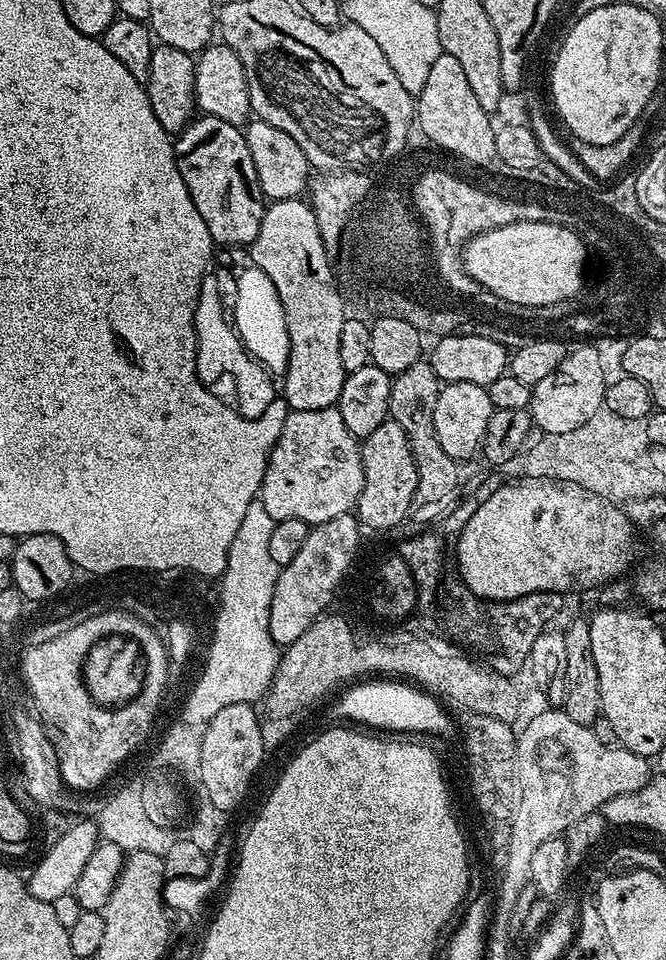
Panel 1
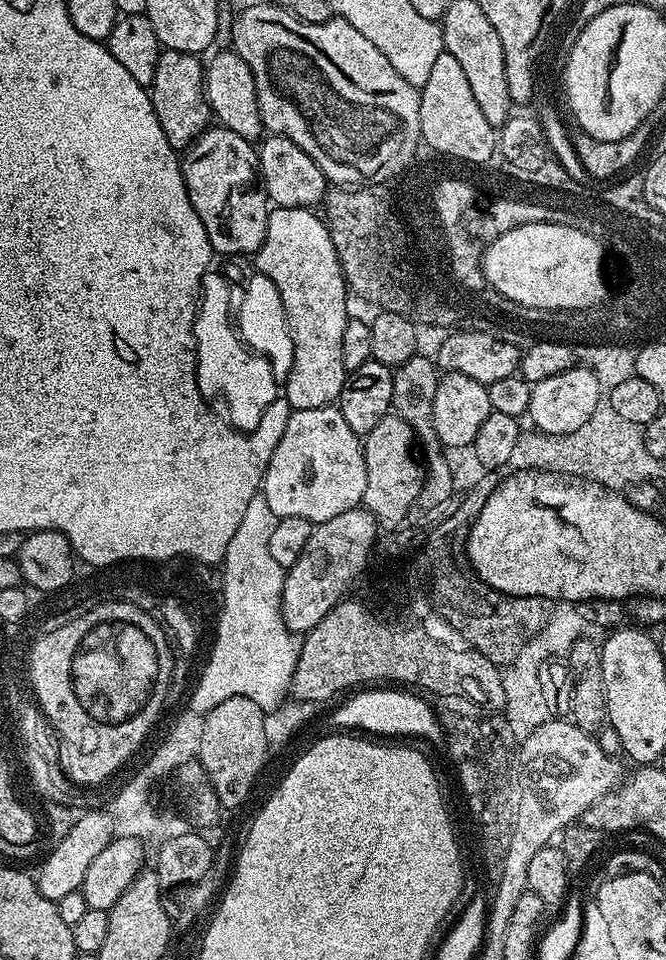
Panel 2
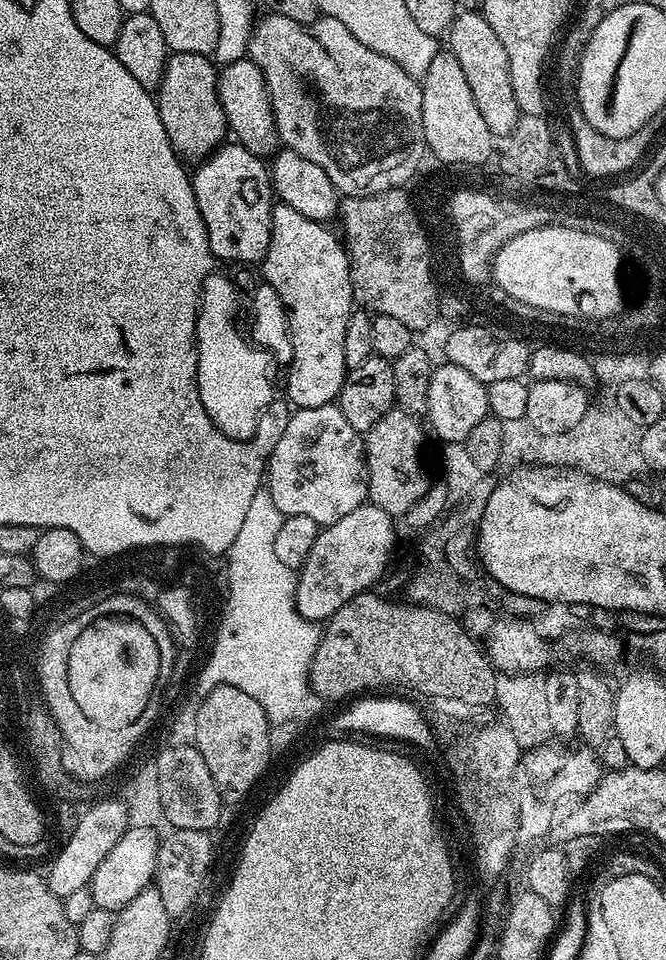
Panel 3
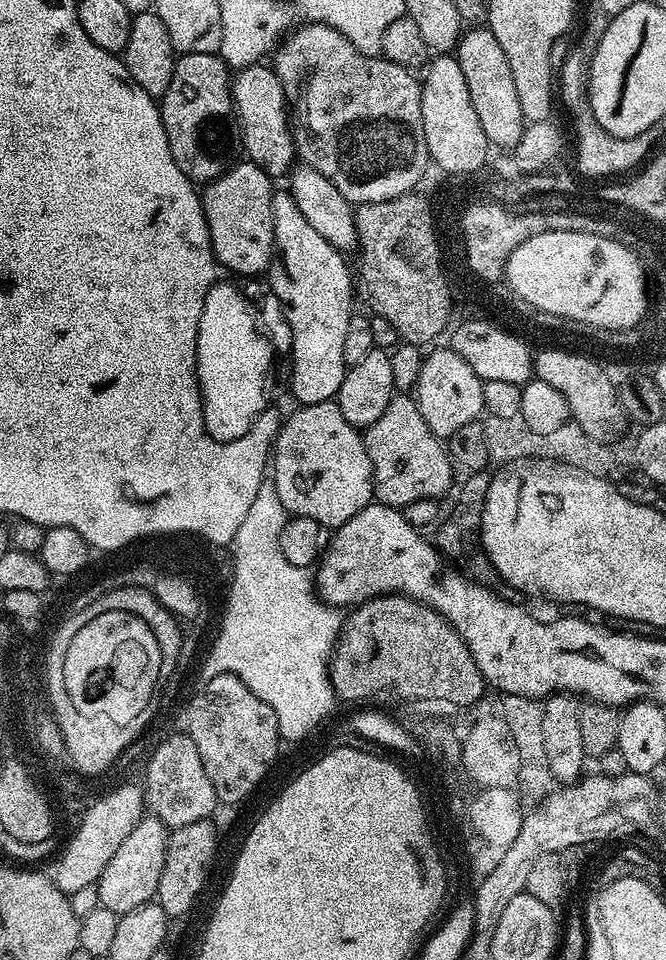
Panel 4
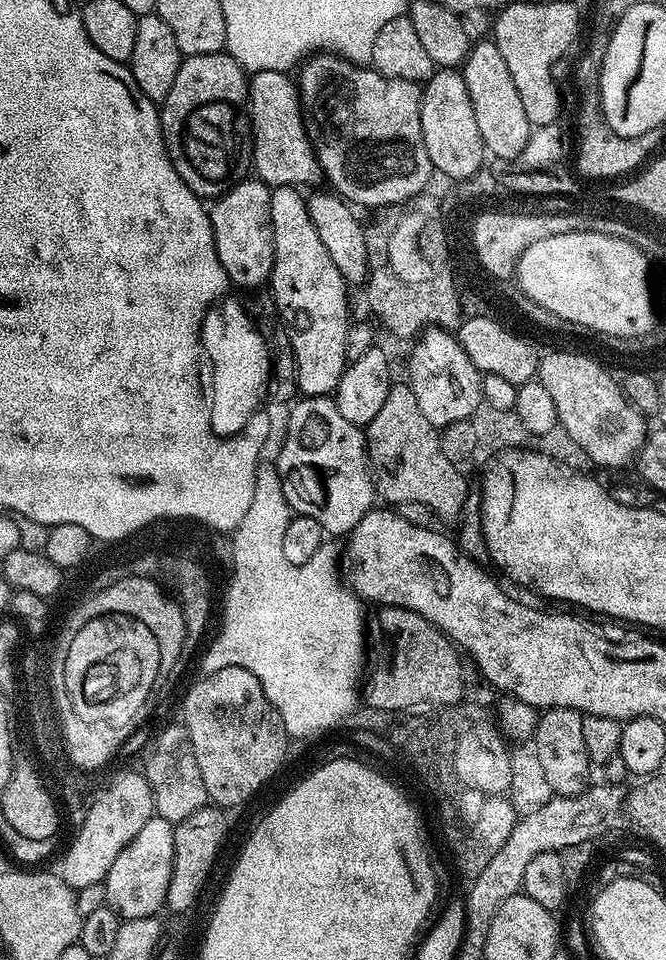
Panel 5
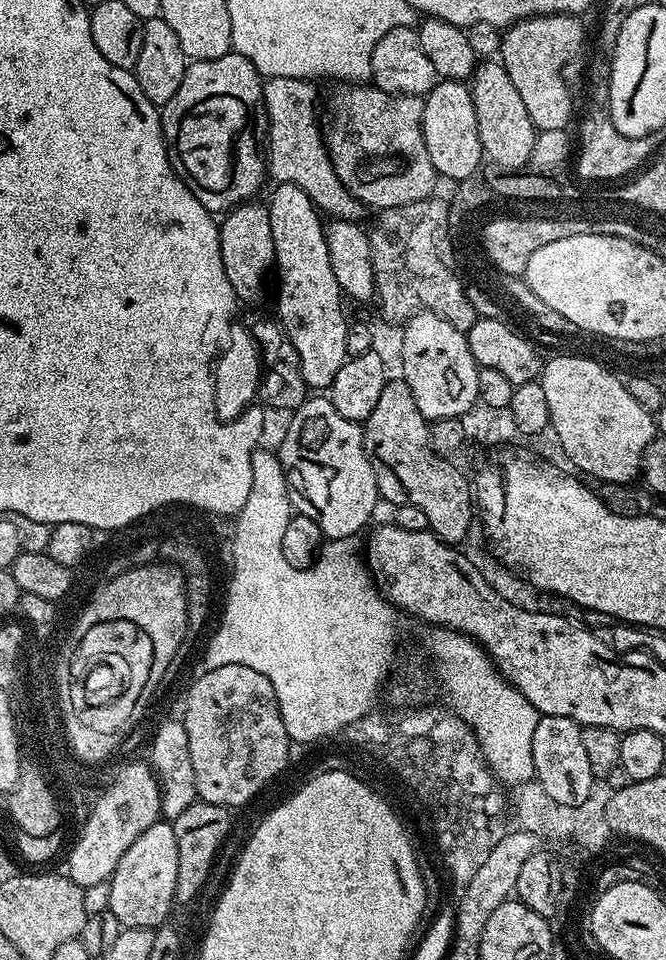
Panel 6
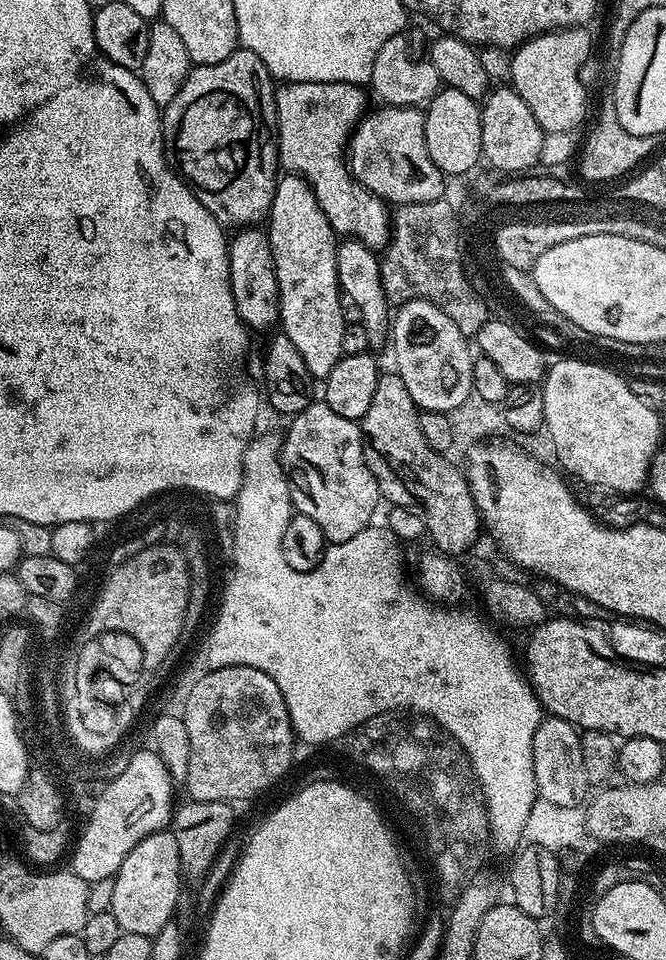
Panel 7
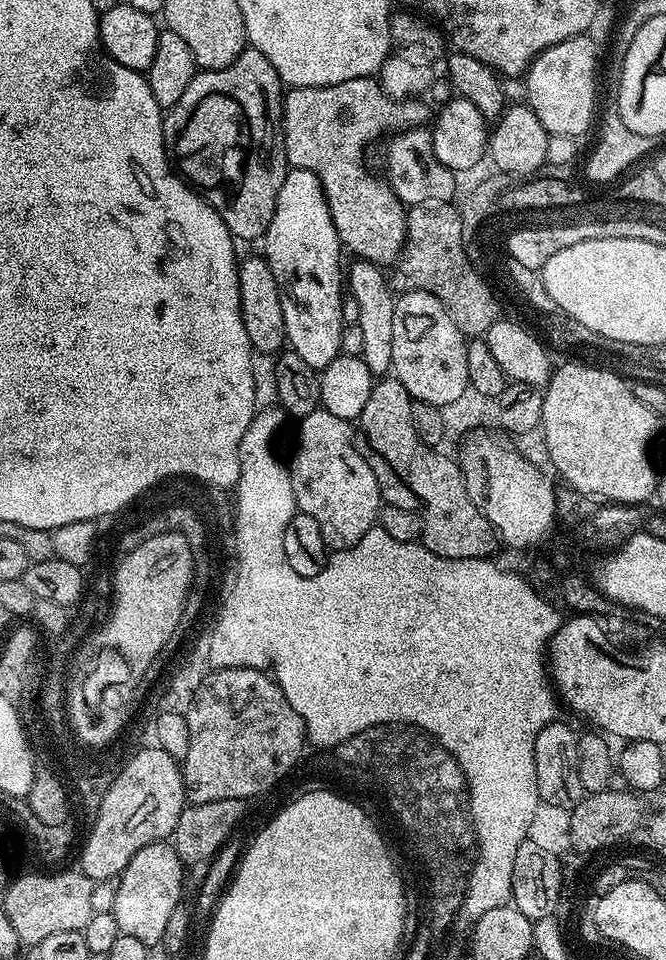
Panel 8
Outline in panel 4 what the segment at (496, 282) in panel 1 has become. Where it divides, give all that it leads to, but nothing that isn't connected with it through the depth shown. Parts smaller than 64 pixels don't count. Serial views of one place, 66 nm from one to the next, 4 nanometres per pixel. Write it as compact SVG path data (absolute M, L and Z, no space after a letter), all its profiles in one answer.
M534 234L520 248L514 249L504 263L504 280L513 294L524 299L530 306L552 315L565 316L593 328L606 331L622 331L635 328L642 321L644 306L639 288L635 285L628 252L618 250L606 242L596 241L596 236L548 236Z

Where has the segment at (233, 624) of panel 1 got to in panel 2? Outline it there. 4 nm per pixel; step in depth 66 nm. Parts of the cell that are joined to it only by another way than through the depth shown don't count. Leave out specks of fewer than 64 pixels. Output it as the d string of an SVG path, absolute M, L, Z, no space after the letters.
M257 494L250 498L250 506L246 506L246 514L242 514L242 523L238 530L234 530L234 538L230 538L230 546L226 550L222 561L222 577L224 582L224 596L227 601L227 611L224 611L223 627L220 627L220 648L212 663L206 666L207 676L200 676L196 688L191 689L190 696L194 700L196 709L209 712L218 702L226 698L241 696L252 701L260 701L263 707L272 708L281 700L284 684L287 684L288 673L293 673L294 666L300 658L301 641L297 633L285 628L284 619L280 613L280 599L284 589L284 573L286 571L270 555L270 534L274 534L274 526L278 517L272 513L270 506L266 506L266 498Z

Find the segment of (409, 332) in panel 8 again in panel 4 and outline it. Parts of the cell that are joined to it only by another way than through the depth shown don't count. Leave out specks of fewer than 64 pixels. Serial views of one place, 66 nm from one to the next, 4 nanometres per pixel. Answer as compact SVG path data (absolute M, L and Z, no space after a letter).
M450 346L436 348L425 355L418 382L414 385L414 399L426 426L441 438L450 438L471 420L480 420L484 412L482 386L484 381L466 366L466 362Z

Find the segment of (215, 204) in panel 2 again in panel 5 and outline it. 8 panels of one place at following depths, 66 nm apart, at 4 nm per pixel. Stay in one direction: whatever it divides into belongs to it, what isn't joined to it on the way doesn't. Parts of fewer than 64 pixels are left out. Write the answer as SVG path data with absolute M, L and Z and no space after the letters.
M245 178L211 205L212 233L218 262L226 270L229 281L240 288L260 288L272 278L274 234L270 218L272 189L259 178Z

